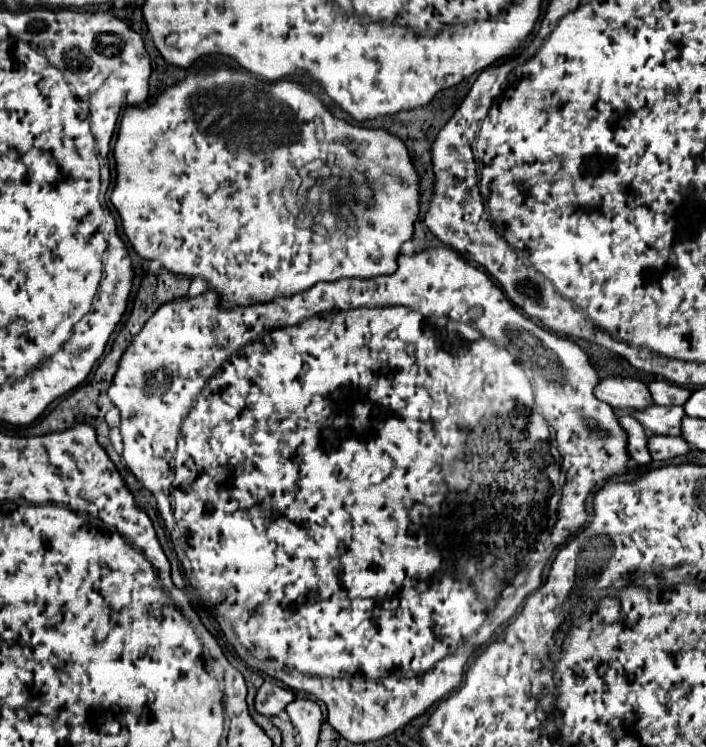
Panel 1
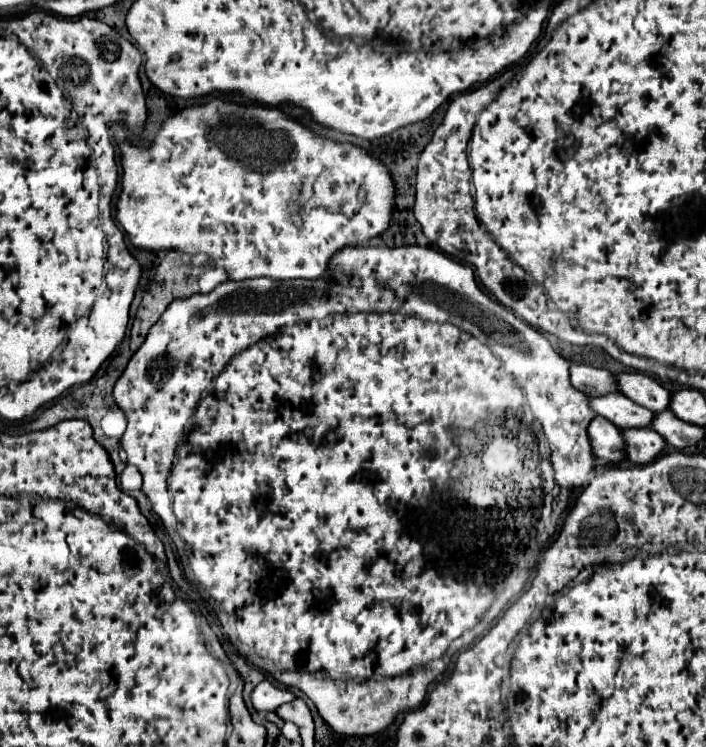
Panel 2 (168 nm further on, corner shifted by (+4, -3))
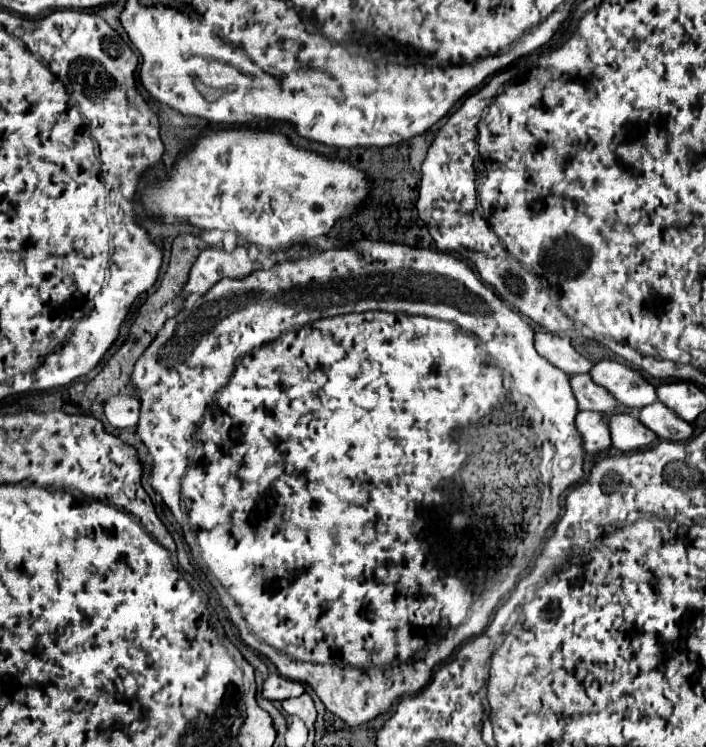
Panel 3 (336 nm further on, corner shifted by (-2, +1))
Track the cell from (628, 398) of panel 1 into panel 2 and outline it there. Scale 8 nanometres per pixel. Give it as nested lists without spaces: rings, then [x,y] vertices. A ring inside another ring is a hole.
[[[572,363],[570,381],[576,389],[582,389],[588,397],[600,397],[618,391],[618,381],[610,371],[594,369],[590,365]]]

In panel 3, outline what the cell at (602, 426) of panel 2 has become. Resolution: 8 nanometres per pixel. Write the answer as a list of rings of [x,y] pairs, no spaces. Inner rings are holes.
[[[580,411],[576,415],[576,427],[582,435],[584,451],[588,453],[598,453],[602,449],[610,449],[610,431],[606,421],[602,419],[600,413],[596,411]]]

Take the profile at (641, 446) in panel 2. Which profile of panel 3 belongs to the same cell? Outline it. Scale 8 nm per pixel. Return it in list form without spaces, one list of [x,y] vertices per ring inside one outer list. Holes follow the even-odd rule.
[[[626,413],[610,415],[608,429],[610,429],[614,449],[620,449],[624,453],[644,449],[656,441],[656,435],[652,431],[648,431],[644,425],[640,425],[640,421],[636,417],[626,415]]]

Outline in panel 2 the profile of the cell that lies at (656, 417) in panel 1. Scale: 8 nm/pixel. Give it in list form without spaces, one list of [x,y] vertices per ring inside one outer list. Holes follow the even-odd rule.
[[[620,393],[594,397],[590,399],[590,407],[596,411],[596,415],[610,419],[618,429],[642,429],[650,427],[654,421],[654,413],[650,409],[640,407],[638,403],[622,397]]]

